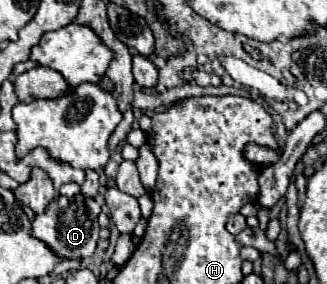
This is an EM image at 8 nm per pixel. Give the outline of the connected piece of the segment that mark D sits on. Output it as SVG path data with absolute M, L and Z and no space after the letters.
M82 194L70 198L70 206L68 206L68 198L56 196L54 202L50 202L50 206L46 208L46 212L36 216L36 220L32 222L32 234L34 238L46 242L62 258L76 258L76 260L88 258L94 254L98 242L98 232L100 232L98 214L100 214L100 206L94 200L84 198Z

